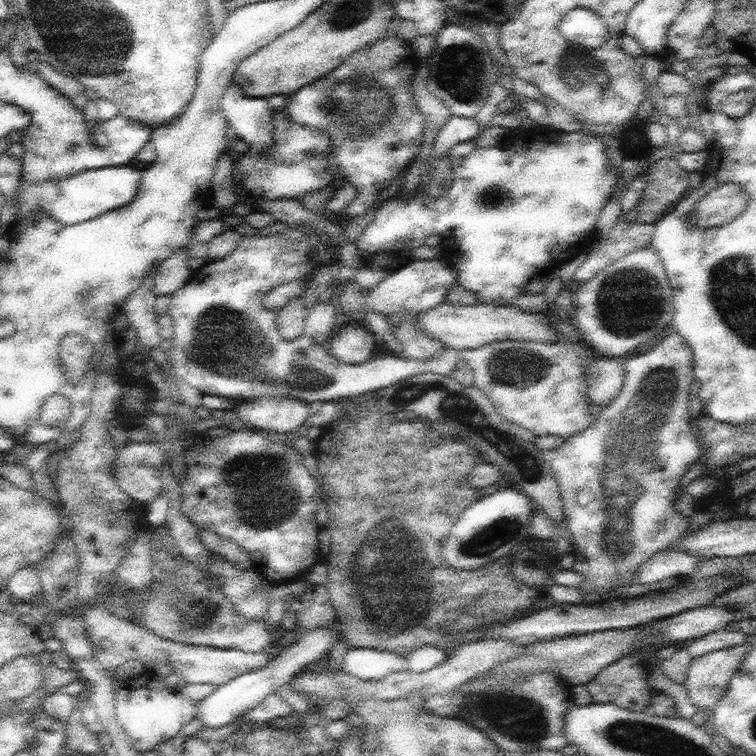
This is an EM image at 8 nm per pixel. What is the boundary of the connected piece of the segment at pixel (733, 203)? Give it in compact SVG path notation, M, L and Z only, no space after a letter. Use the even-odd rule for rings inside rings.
M724 184L696 203L687 222L700 228L724 226L740 216L748 203L748 194L740 184Z

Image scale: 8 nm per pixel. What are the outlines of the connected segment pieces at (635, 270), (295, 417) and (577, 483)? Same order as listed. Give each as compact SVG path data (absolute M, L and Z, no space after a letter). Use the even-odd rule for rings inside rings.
M650 245L634 250L624 260L616 260L603 268L596 276L580 284L574 293L574 319L584 341L596 354L610 357L624 357L632 348L654 338L662 328L672 326L675 306L673 290L669 283L664 262L659 253Z
M263 397L248 403L236 403L231 410L236 413L236 420L244 422L244 429L256 428L256 430L276 432L276 434L295 433L302 424L307 422L311 413L310 403L282 397Z
M676 331L668 335L662 343L654 345L650 350L636 356L630 356L625 362L625 381L620 395L608 406L604 407L594 422L584 431L566 438L560 447L552 450L544 450L543 457L551 464L554 476L560 485L561 497L563 500L563 509L565 518L568 519L569 531L573 536L573 551L575 561L573 570L583 576L583 583L580 585L580 594L582 597L589 598L592 603L587 607L593 607L599 602L604 602L602 597L610 593L616 587L624 587L633 576L635 576L638 567L647 560L650 560L659 552L672 549L677 542L687 533L690 522L688 518L680 516L680 513L674 509L674 500L678 497L678 486L681 478L694 466L700 462L701 446L697 439L696 432L691 426L689 415L689 396L691 382L695 378L693 373L693 350L688 343Z

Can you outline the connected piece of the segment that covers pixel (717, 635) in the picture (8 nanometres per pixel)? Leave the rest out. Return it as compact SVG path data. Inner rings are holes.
M725 628L694 639L691 644L686 646L686 650L691 658L696 659L700 656L716 652L716 650L723 650L723 648L744 644L746 636L747 635L744 634L744 632L740 632L740 630L729 631Z

